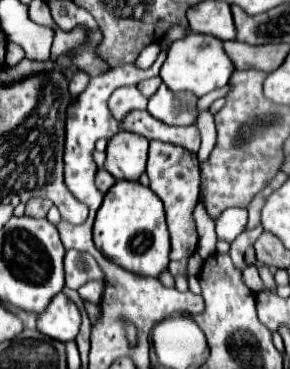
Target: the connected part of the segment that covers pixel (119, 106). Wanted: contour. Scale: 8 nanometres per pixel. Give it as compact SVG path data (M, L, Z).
M135 85L119 87L109 97L109 111L117 121L121 121L133 109L147 109L147 97L141 95L141 91Z

